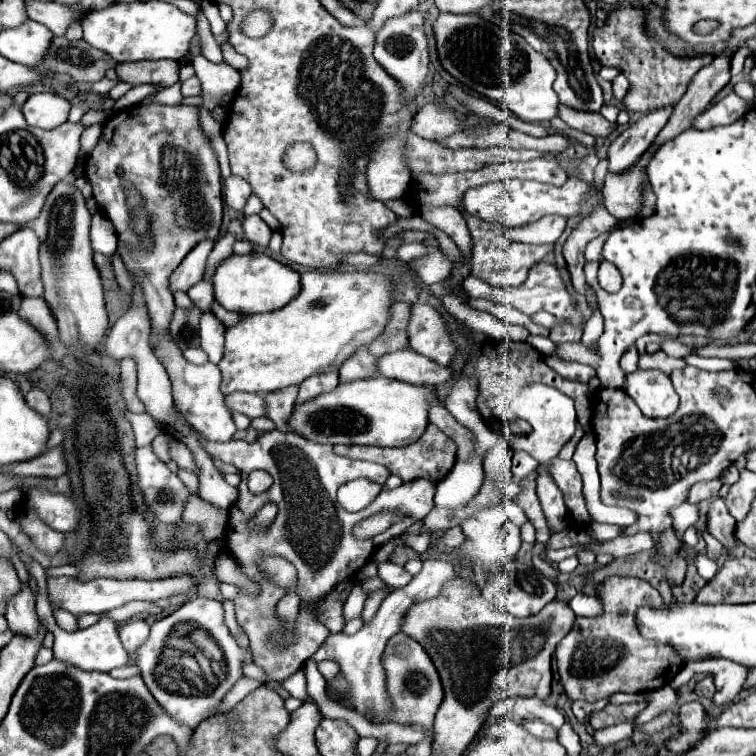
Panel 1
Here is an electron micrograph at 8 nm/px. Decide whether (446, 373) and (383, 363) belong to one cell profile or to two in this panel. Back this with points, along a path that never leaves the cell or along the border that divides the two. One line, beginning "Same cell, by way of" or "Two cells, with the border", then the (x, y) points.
Same cell, by way of (437, 369)

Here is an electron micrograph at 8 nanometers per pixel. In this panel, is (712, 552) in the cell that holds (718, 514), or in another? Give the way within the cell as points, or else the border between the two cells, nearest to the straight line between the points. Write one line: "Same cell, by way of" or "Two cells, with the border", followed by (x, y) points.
Two cells, with the border (707, 530), (708, 532), (710, 532), (710, 534), (712, 534), (712, 536), (714, 536), (714, 538), (716, 538), (716, 540), (719, 540), (725, 547)

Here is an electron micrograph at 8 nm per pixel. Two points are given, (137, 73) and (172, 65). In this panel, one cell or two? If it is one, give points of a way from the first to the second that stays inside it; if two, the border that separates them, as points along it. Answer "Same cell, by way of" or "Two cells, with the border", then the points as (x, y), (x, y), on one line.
Same cell, by way of (159, 65)

